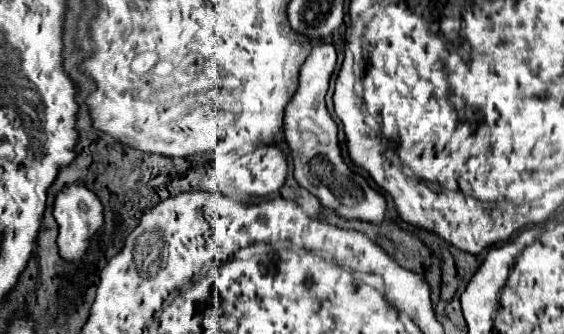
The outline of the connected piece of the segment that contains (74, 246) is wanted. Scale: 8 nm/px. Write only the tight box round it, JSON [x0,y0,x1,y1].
[53,183,103,261]

